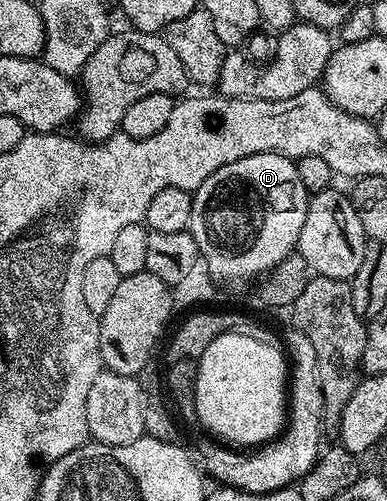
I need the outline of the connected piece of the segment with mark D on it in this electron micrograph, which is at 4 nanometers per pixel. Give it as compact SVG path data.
M274 152L251 154L247 158L239 158L239 162L227 162L222 168L215 170L215 174L211 174L211 178L207 178L207 182L203 182L195 189L193 192L193 205L191 206L191 222L187 231L195 238L197 250L204 252L208 257L213 272L216 272L217 276L224 277L230 286L237 286L237 284L243 283L244 280L251 279L252 276L257 276L256 278L264 277L277 264L283 262L284 259L287 259L289 255L295 252L299 242L299 234L303 234L303 222L307 222L309 197L310 192L305 188L304 182L301 180L296 163L290 160L288 156L275 154Z

